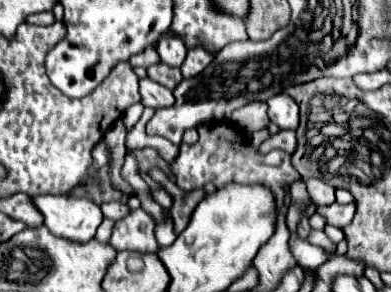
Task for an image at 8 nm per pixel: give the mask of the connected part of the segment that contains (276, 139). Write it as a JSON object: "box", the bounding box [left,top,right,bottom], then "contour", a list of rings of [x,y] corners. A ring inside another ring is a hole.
{"box":[259,130,297,154],"contour":[[[281,130],[277,134],[271,134],[259,148],[261,148],[261,152],[269,152],[269,150],[279,148],[279,150],[285,150],[291,154],[295,150],[295,146],[297,146],[295,132],[293,130]]]}

